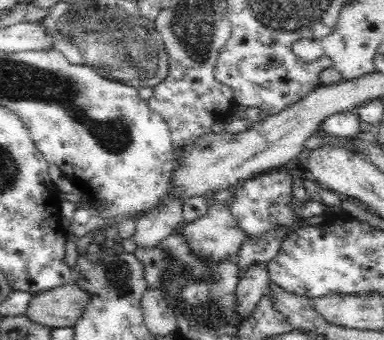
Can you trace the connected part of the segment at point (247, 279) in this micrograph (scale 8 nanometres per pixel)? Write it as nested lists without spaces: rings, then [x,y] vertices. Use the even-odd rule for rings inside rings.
[[[257,261],[248,266],[242,274],[236,296],[238,296],[238,304],[240,304],[238,309],[240,320],[243,323],[249,318],[251,312],[255,310],[257,301],[261,300],[261,297],[270,286],[268,263]]]

